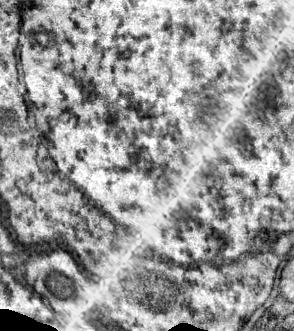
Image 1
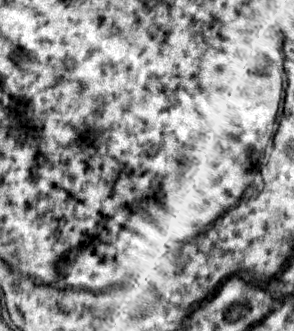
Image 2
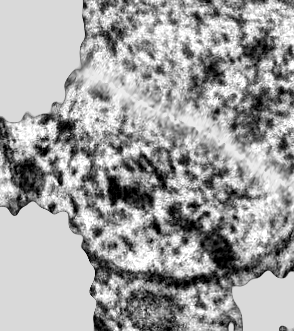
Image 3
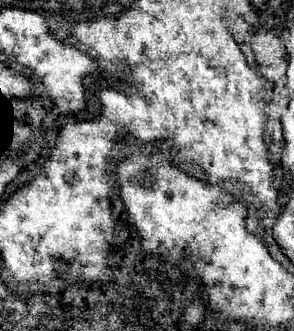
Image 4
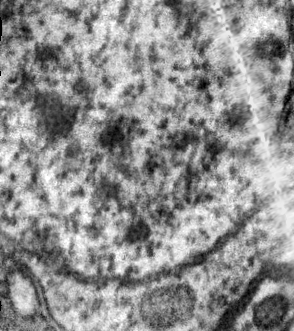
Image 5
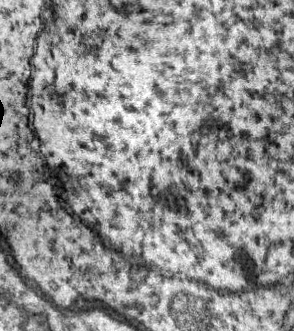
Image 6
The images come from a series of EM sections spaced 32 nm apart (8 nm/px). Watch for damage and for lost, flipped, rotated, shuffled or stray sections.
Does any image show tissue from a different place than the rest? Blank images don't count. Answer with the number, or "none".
4

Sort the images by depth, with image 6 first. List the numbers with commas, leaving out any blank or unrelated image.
6, 3, 2, 1, 5

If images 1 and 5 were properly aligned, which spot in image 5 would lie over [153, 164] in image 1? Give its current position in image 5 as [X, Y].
[171, 195]

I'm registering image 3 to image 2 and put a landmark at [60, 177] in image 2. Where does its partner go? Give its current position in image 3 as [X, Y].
[214, 163]

